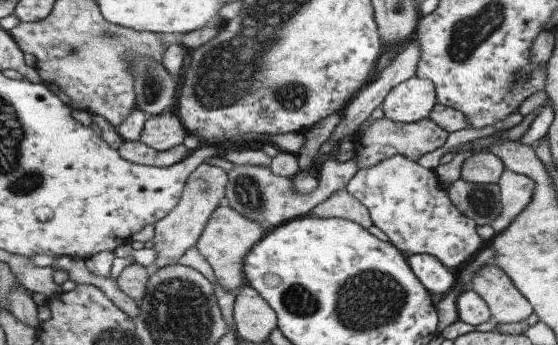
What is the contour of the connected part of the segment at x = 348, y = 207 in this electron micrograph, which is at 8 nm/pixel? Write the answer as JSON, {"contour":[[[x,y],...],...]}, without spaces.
{"contour":[[[345,188],[332,193],[325,201],[313,207],[311,212],[305,215],[319,219],[325,219],[326,217],[348,219],[365,229],[372,225],[366,207],[361,205],[352,195],[349,195]]]}

